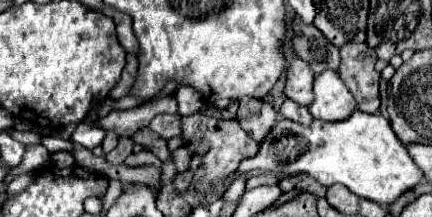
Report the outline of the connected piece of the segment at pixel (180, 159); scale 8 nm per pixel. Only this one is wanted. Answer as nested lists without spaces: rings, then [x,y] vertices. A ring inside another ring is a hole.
[[[181,146],[181,148],[177,148],[177,150],[175,150],[175,154],[173,154],[173,160],[175,160],[175,166],[177,166],[177,170],[179,170],[179,172],[185,172],[185,170],[189,170],[191,152],[187,152],[187,148],[185,148],[185,146]]]

